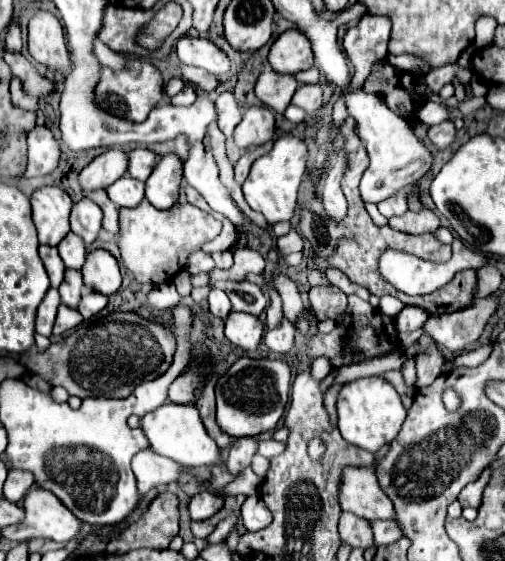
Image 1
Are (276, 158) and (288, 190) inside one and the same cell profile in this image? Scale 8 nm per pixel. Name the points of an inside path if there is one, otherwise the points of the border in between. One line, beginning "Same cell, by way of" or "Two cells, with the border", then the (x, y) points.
Same cell, by way of (278, 175)

